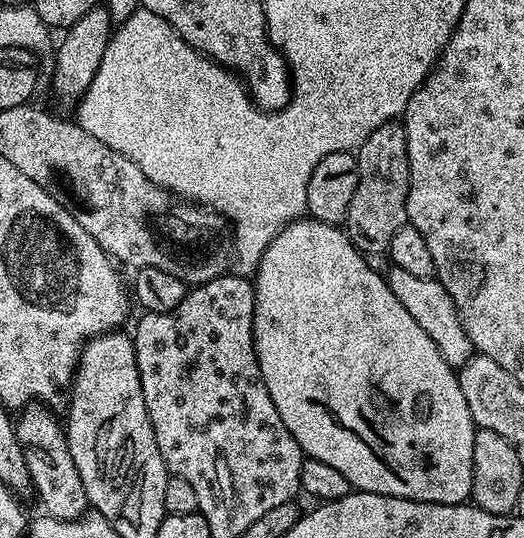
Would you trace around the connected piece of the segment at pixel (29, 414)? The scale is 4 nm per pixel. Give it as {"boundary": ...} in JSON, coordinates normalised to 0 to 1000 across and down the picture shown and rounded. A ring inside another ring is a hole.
{"boundary":[[[57,747],[31,779],[32,816],[52,855],[61,913],[71,914],[71,926],[86,946],[80,950],[95,963],[135,970],[164,954],[170,931],[162,920],[158,892],[151,892],[151,870],[143,870],[143,853],[135,848],[122,790],[115,783],[109,786],[101,770],[107,768],[95,757]]]}

